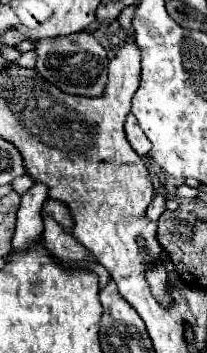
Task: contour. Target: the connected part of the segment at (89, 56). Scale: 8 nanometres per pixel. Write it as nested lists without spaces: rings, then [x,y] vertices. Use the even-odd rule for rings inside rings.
[[[80,31],[68,37],[38,39],[36,51],[38,51],[36,71],[44,79],[60,87],[64,93],[86,95],[86,97],[100,97],[104,93],[106,75],[108,75],[108,57],[106,57],[106,49],[90,33]]]

